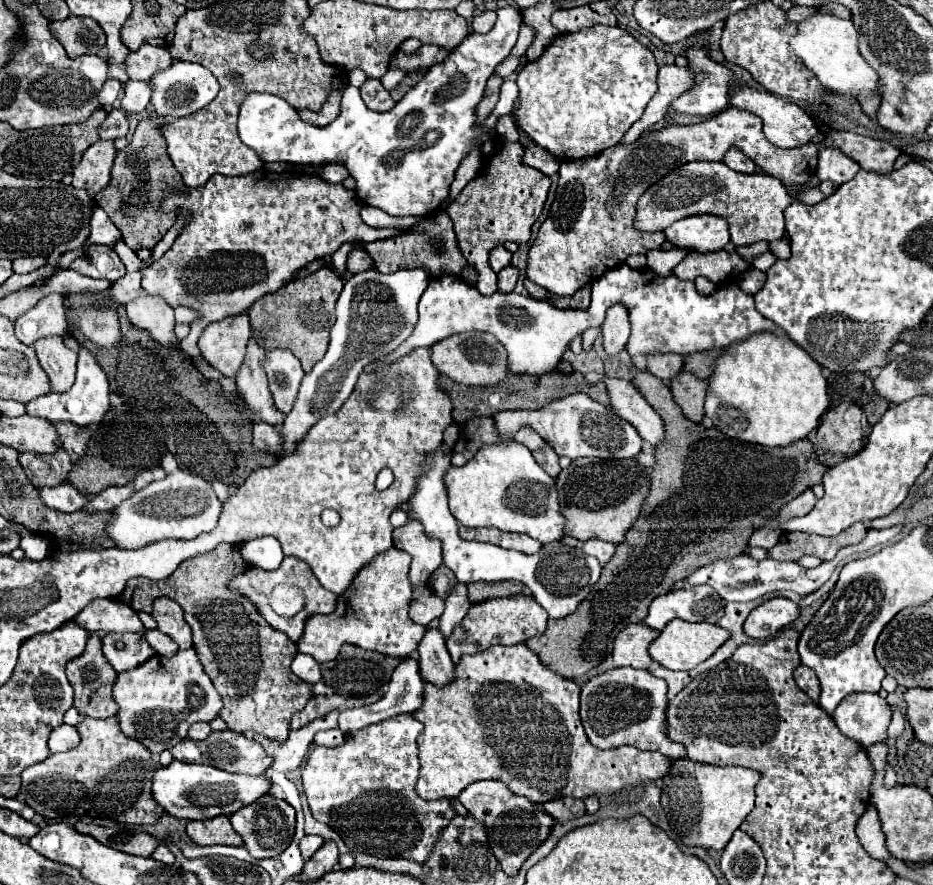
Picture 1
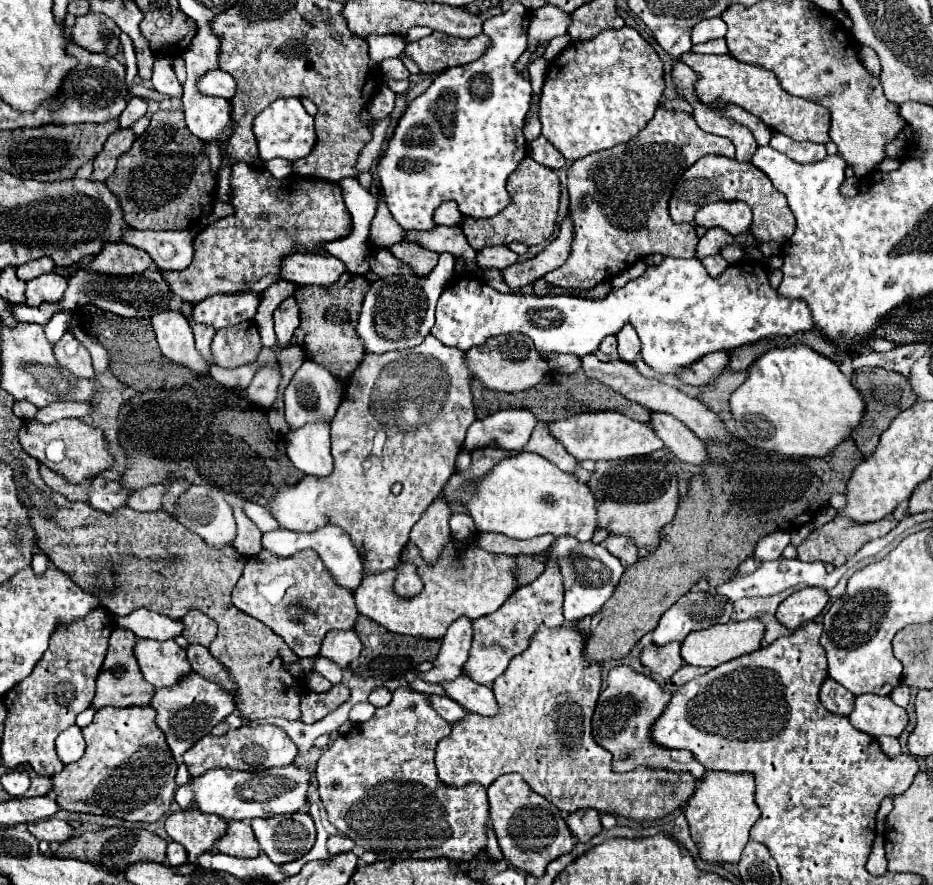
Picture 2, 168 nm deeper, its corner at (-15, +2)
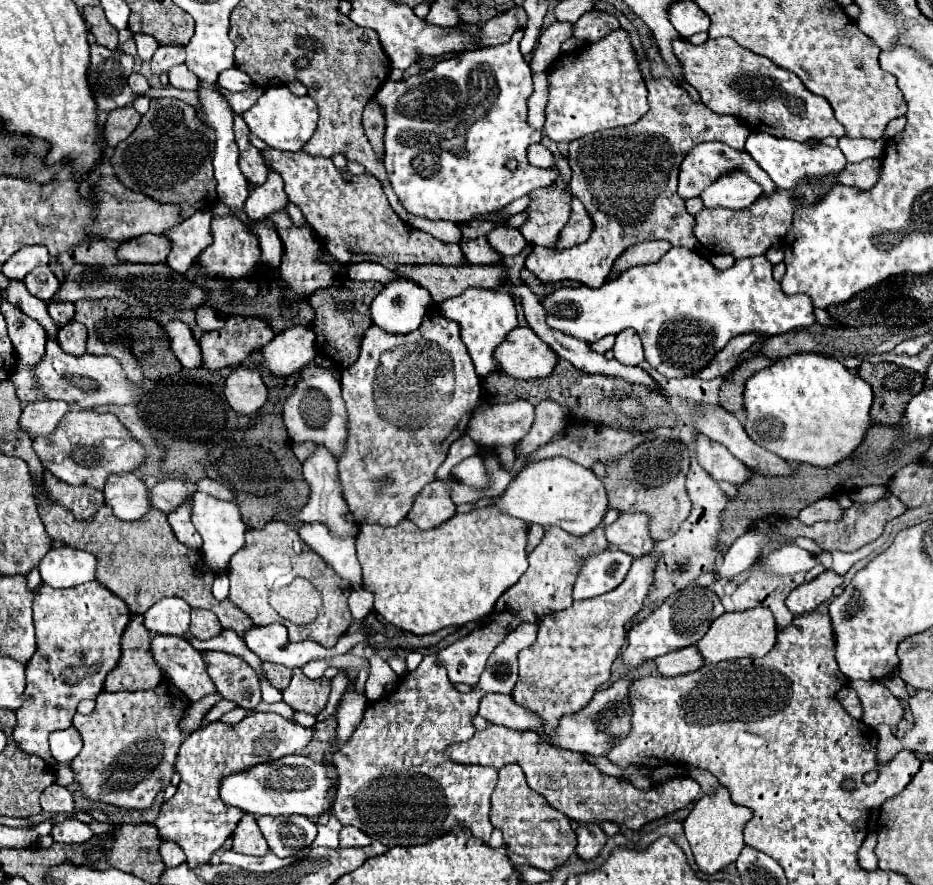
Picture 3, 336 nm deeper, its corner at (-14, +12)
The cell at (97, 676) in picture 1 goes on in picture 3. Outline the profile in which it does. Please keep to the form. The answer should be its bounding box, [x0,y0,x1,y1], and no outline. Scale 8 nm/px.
[105,616,161,690]

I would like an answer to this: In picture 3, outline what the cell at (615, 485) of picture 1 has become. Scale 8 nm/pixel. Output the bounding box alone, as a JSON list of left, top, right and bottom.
[603,438,691,540]

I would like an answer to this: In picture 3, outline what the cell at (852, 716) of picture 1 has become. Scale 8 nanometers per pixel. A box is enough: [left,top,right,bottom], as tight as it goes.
[851,680,903,726]

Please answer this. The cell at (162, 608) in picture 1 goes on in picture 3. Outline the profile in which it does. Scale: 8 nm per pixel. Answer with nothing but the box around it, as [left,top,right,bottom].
[189,608,221,640]

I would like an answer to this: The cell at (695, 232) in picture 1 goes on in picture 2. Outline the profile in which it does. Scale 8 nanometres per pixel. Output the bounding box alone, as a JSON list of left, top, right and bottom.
[694,202,752,236]

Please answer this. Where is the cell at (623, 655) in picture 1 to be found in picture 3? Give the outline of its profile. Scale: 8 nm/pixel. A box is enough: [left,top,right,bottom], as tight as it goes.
[657,646,703,676]

